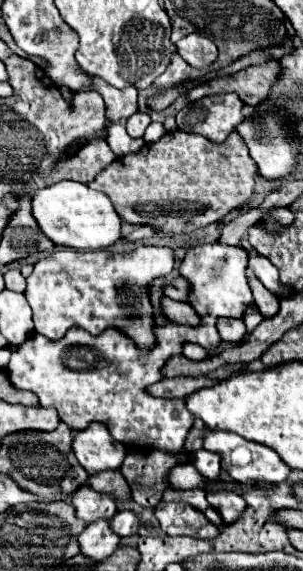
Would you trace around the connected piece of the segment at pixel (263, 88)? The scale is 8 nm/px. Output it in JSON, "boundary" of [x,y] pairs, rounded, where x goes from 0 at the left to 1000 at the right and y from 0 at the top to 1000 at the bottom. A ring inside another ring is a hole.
{"boundary":[[[891,103],[865,114],[812,117],[772,131],[713,135],[700,142],[647,149],[640,156],[620,159],[620,173],[647,177],[647,173],[667,173],[680,166],[713,166],[713,163],[785,163],[812,184],[845,187],[884,173],[884,163],[898,149],[917,142],[924,128],[931,128],[924,107]]]}

